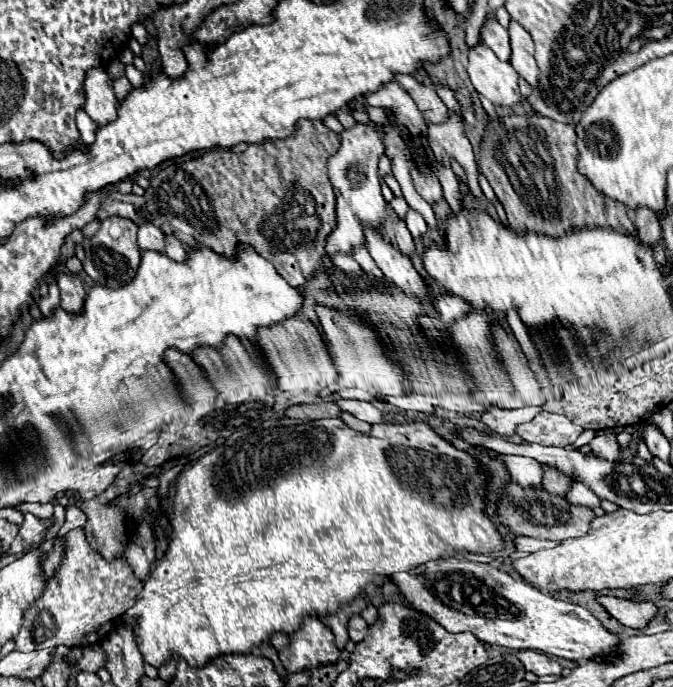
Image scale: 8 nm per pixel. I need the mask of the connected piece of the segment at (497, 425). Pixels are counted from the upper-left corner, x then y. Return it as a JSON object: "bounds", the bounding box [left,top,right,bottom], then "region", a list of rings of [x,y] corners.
{"bounds":[480,406,540,438],"region":[[[538,406],[520,408],[520,410],[500,410],[500,408],[494,408],[490,412],[484,412],[480,416],[480,420],[488,426],[490,432],[496,432],[498,436],[512,438],[514,432],[516,432],[516,426],[522,424],[522,422],[530,422],[538,412],[540,412]]]}

